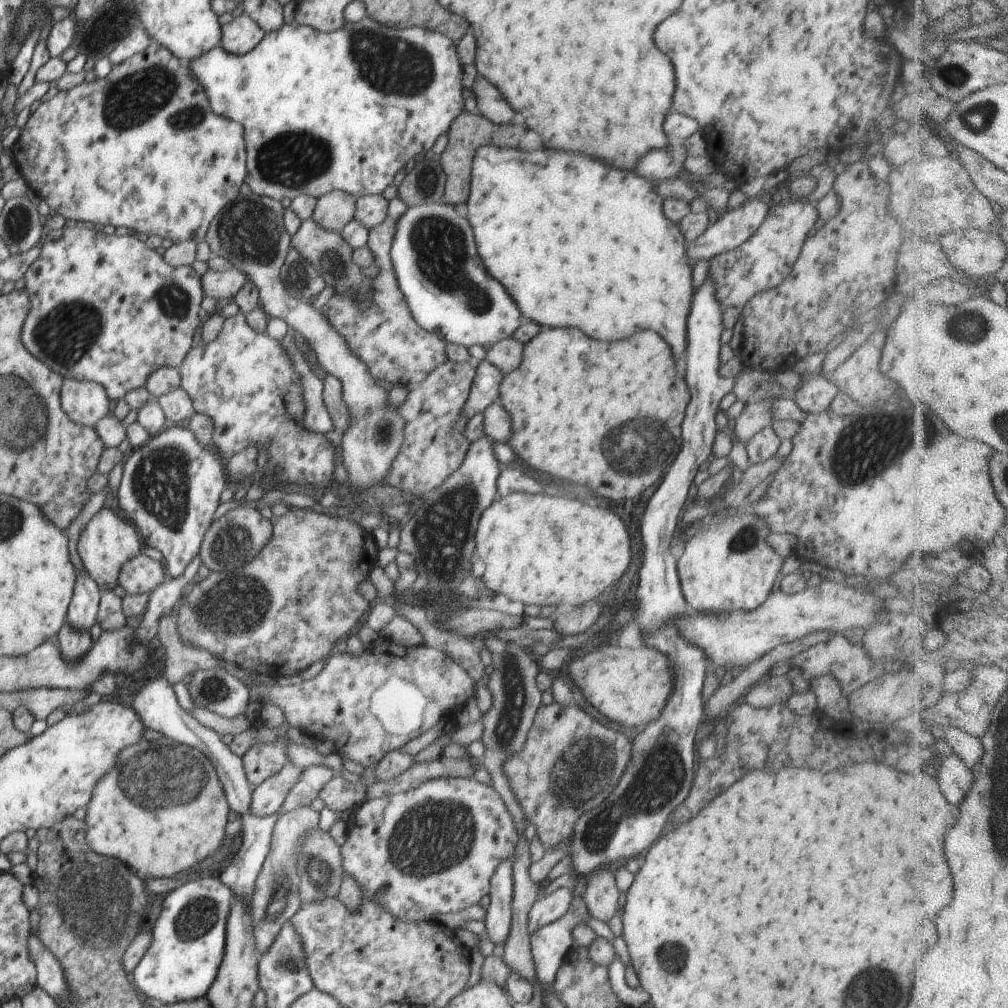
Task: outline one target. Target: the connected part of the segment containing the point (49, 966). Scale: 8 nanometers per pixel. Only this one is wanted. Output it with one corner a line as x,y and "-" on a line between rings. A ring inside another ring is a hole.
35,909
29,913
31,935
27,942
29,957
35,964
37,972
36,984
45,990
53,999
62,997
67,999
67,977
65,971
62,970
62,965
56,960
51,950
44,946
44,943
39,938
39,912

